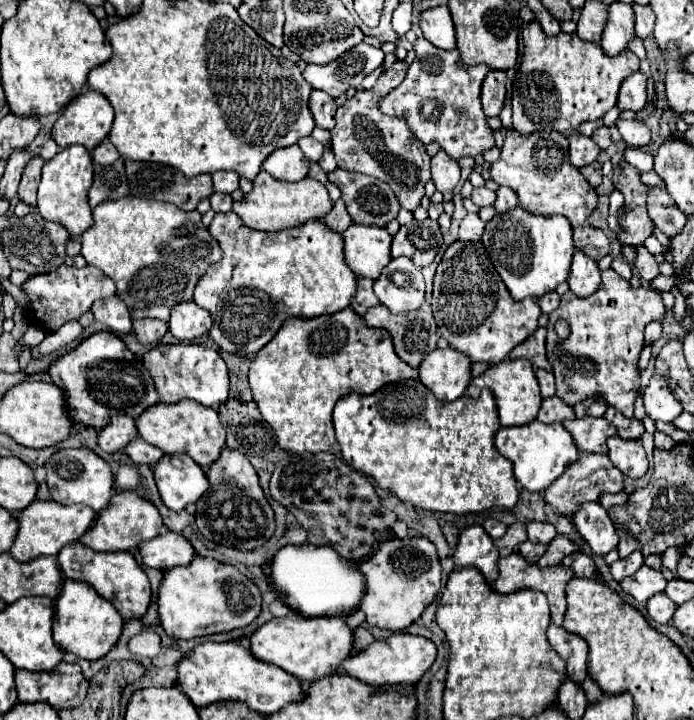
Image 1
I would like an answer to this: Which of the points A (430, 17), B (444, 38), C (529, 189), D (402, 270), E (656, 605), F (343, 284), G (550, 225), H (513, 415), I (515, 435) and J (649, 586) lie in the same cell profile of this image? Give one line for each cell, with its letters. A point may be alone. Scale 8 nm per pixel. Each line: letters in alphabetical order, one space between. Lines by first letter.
A B
C
D
E
F
G
H
I
J

